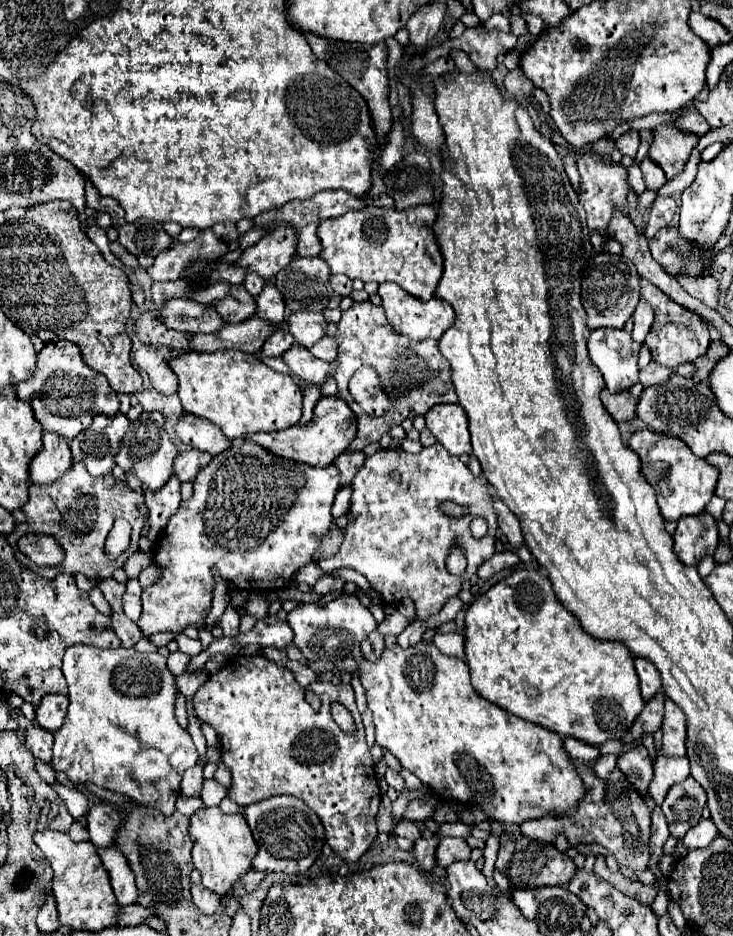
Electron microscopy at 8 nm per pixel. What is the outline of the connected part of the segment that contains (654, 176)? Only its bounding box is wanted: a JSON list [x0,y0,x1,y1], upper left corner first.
[639,157,665,189]

